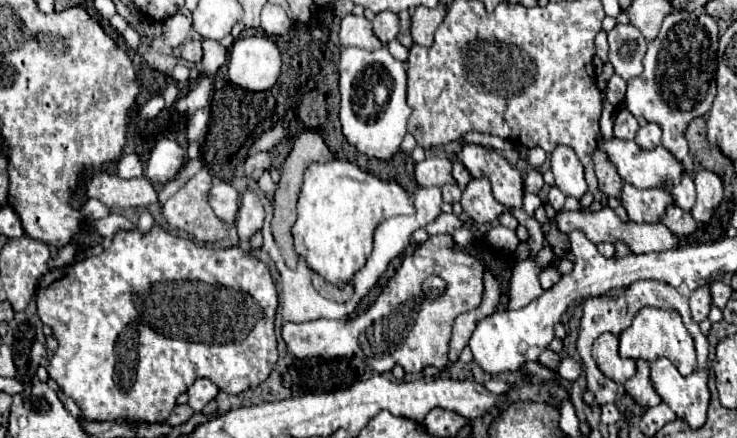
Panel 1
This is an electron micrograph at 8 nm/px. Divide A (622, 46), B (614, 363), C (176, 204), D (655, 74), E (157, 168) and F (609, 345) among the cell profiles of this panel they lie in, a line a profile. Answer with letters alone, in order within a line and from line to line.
A
B F
C
D
E

